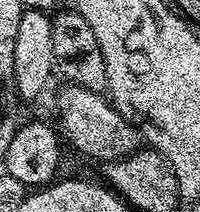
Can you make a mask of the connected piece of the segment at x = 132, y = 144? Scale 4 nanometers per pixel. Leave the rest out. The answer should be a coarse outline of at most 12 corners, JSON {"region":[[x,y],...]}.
{"region":[[102,93],[57,96],[60,131],[83,155],[124,160],[141,133]]}

